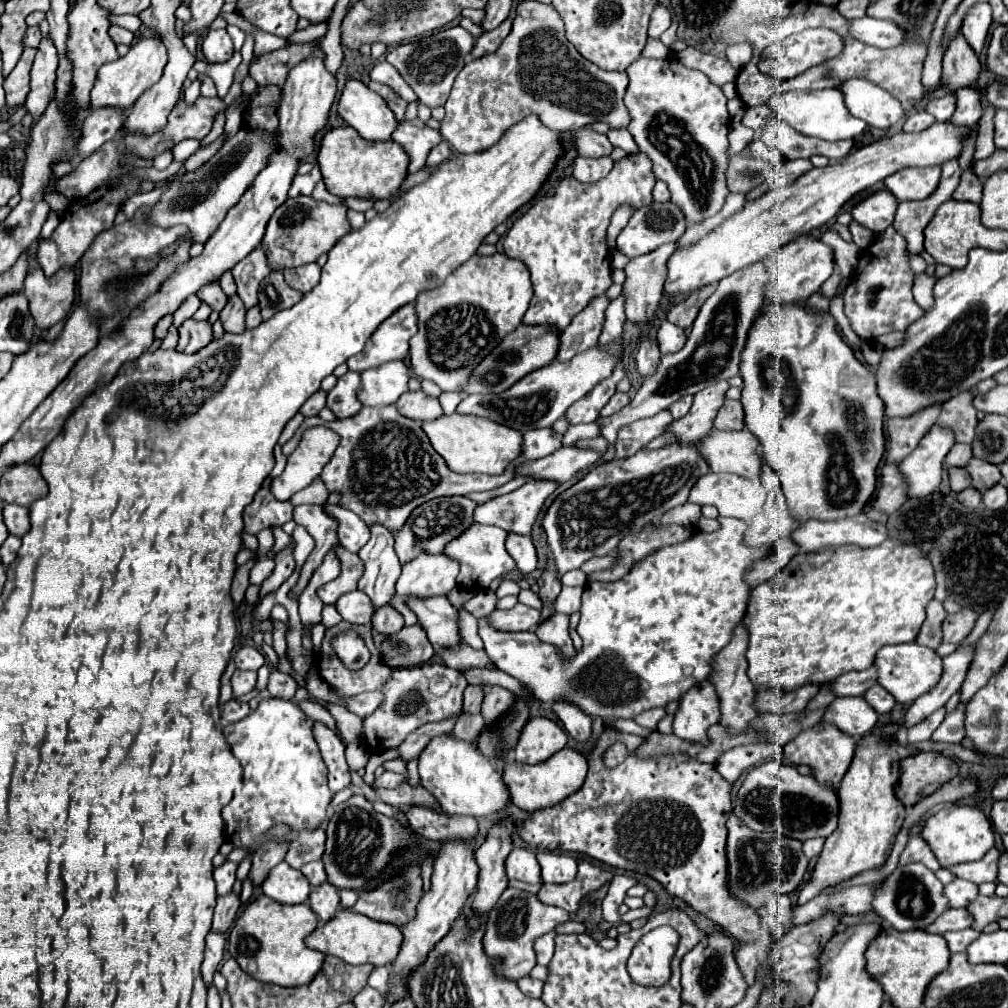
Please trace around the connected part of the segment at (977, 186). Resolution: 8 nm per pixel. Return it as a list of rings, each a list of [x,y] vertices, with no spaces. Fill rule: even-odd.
[[[967,169],[967,171],[963,171],[963,175],[961,175],[961,181],[959,181],[959,185],[957,185],[955,193],[953,193],[953,199],[979,203],[979,201],[981,201],[981,189],[983,189],[983,185],[981,185],[981,181],[977,179],[977,175],[975,175],[971,169]]]

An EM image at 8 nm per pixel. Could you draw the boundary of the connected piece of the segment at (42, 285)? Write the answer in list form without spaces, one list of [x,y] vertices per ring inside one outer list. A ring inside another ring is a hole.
[[[65,267],[51,277],[45,277],[41,269],[33,269],[25,277],[23,295],[29,299],[29,309],[37,327],[49,329],[67,319],[73,309],[77,299],[75,269]]]

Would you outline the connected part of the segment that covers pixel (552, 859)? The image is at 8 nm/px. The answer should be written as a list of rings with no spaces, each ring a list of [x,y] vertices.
[[[537,853],[543,883],[569,883],[577,875],[577,859],[565,853]]]

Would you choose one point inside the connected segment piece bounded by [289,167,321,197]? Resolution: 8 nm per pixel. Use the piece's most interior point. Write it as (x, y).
(302, 184)

